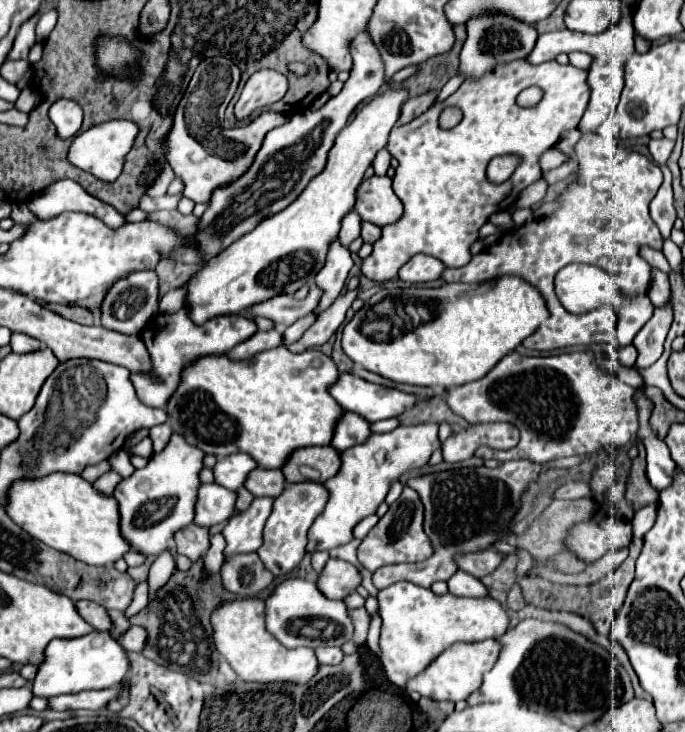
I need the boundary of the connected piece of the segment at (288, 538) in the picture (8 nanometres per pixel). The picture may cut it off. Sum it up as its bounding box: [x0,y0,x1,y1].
[258,481,328,577]

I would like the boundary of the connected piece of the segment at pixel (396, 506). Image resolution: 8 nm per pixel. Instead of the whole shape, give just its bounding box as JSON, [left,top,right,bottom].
[358,485,434,571]

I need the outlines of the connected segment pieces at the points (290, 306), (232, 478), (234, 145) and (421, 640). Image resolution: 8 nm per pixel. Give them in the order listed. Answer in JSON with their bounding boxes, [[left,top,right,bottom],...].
[[250,285,322,325],[212,453,256,491],[164,57,288,203],[378,581,508,687]]

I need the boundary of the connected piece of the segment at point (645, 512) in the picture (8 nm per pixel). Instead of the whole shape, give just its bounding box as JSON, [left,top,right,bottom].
[632,505,656,537]

